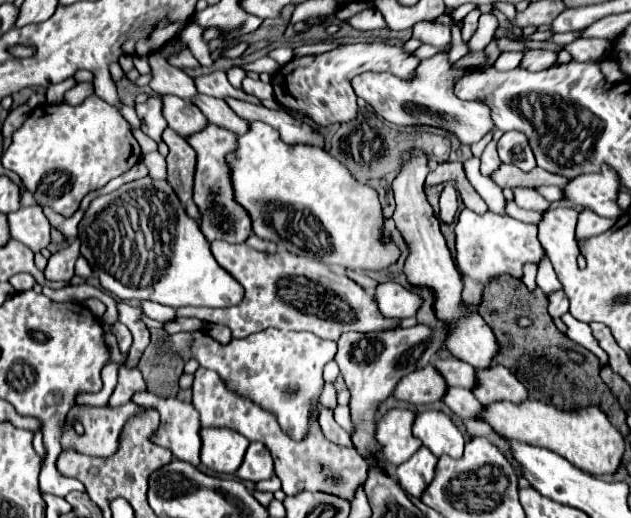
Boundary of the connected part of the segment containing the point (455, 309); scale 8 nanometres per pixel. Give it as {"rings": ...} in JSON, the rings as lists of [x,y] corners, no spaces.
{"rings":[[[417,148],[417,150],[409,152],[409,158],[401,164],[397,178],[393,180],[393,192],[395,192],[395,202],[397,202],[397,210],[393,214],[393,220],[395,220],[397,230],[401,232],[403,240],[409,246],[409,256],[405,260],[403,274],[407,276],[407,282],[411,286],[429,288],[433,292],[433,296],[435,296],[433,312],[435,312],[437,320],[449,328],[447,340],[445,340],[447,350],[453,356],[457,356],[459,360],[471,364],[473,368],[487,368],[493,364],[493,358],[495,358],[499,346],[495,342],[491,328],[479,316],[477,308],[463,304],[461,274],[453,264],[451,252],[449,252],[445,238],[439,230],[439,220],[435,218],[433,208],[427,202],[427,196],[423,192],[423,184],[425,184],[427,174],[429,174],[427,154]]]}

